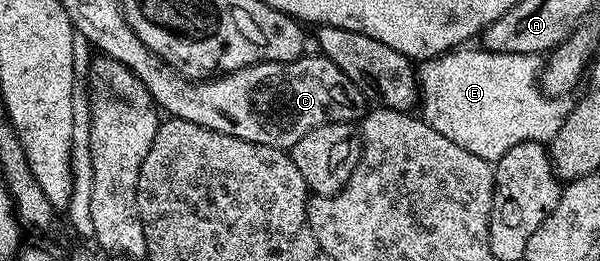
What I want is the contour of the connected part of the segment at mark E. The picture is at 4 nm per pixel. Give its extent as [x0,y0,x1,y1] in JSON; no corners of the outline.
[418,46,570,162]

